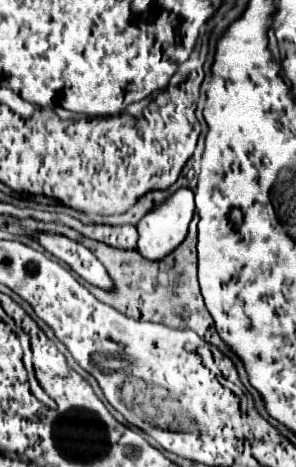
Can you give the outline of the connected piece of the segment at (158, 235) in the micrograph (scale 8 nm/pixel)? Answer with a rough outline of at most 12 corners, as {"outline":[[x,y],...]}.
{"outline":[[178,189],[138,223],[138,253],[162,261],[186,239],[194,193]]}

